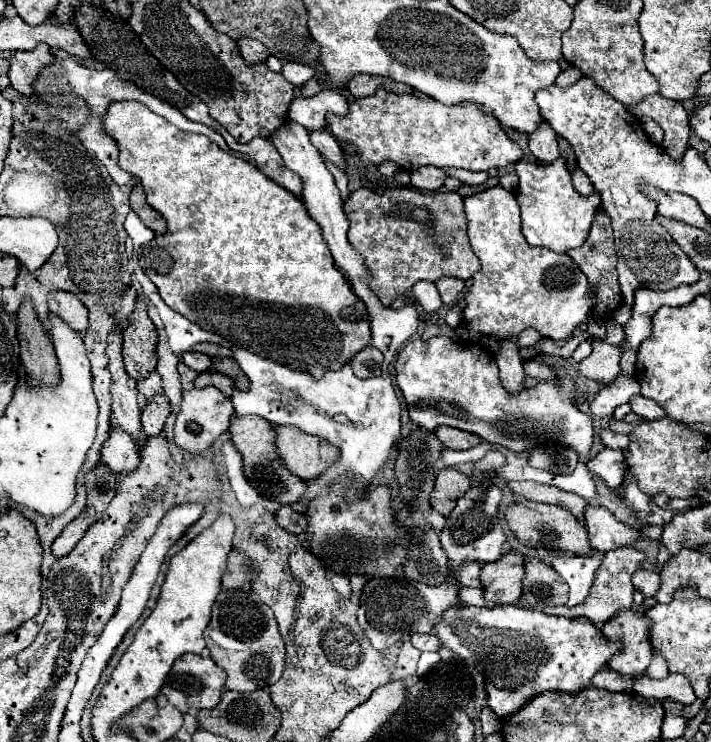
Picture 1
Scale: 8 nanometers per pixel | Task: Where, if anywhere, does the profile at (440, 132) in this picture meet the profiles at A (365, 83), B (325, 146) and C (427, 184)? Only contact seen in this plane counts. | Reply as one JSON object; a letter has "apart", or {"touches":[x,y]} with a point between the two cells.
{"A":{"touches":[387,91]},"B":{"touches":[334,136]},"C":{"touches":[426,165]}}

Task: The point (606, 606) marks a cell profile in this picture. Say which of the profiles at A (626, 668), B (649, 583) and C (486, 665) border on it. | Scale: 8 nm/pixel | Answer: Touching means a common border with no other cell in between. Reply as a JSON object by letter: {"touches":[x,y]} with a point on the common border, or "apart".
{"A":{"touches":[615,614]},"B":{"touches":[632,575]},"C":{"touches":[572,617]}}

